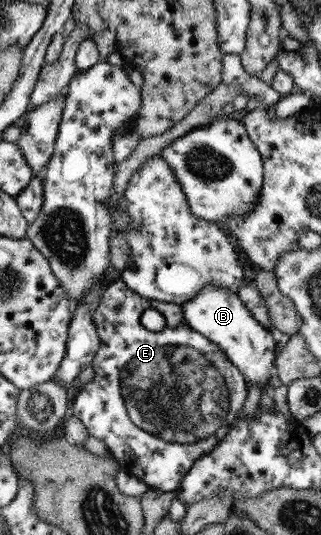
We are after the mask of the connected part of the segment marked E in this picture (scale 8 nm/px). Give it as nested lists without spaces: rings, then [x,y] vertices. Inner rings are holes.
[[[121,278],[108,284],[99,302],[93,314],[94,324],[96,324],[100,340],[100,347],[98,347],[96,356],[91,362],[94,369],[94,379],[85,386],[82,386],[78,395],[74,398],[74,405],[72,406],[73,415],[88,429],[90,435],[104,442],[107,450],[112,454],[112,458],[119,464],[119,470],[126,472],[130,476],[140,478],[150,489],[162,490],[162,492],[174,492],[180,486],[180,482],[186,476],[186,472],[190,470],[190,466],[194,466],[194,462],[200,456],[206,456],[214,446],[222,442],[222,439],[227,434],[226,428],[237,420],[238,413],[244,407],[249,391],[248,384],[245,382],[242,372],[234,366],[234,363],[230,362],[230,359],[227,358],[222,349],[190,327],[184,318],[181,305],[144,298],[136,294],[136,292],[131,291]],[[146,309],[158,310],[166,318],[164,329],[150,332],[150,330],[142,326],[142,321],[140,320]]]

